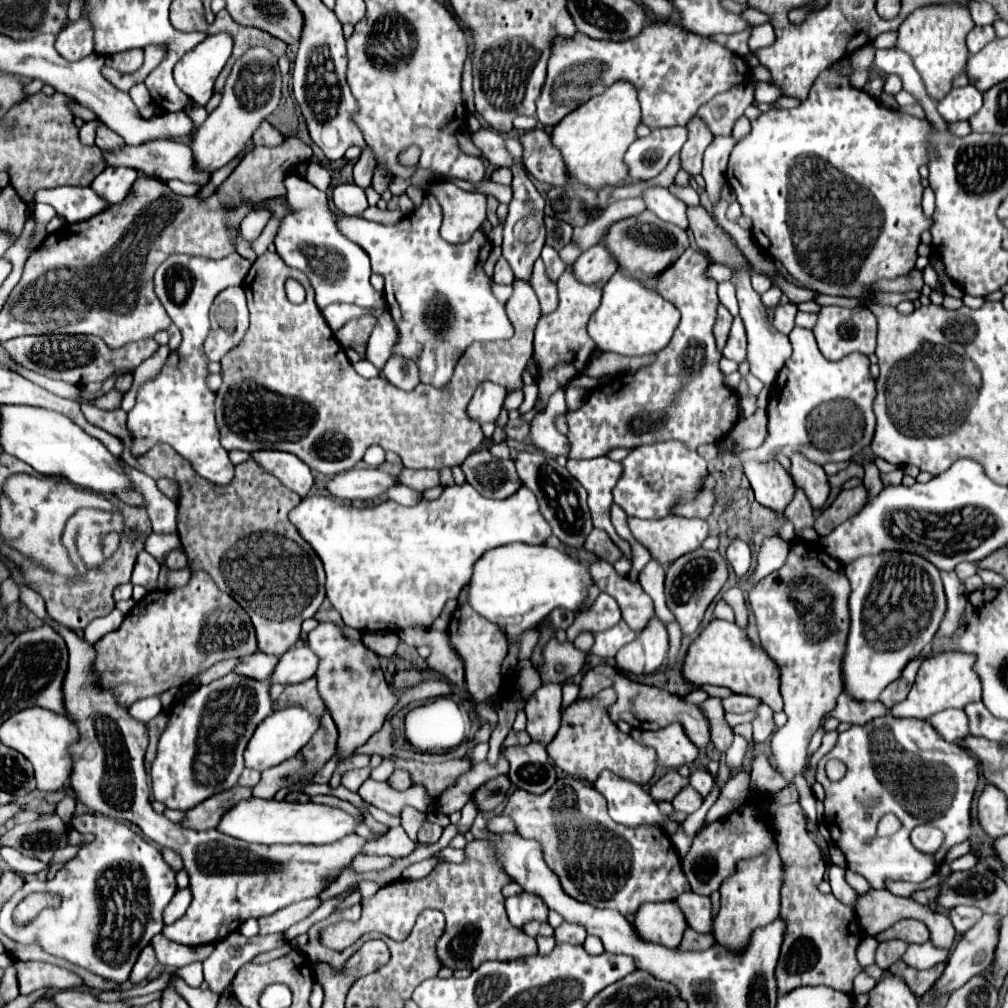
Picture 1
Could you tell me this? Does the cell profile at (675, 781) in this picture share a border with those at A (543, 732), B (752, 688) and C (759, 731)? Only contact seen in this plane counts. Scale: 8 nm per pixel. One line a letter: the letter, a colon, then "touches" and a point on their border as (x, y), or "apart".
A: apart
B: apart
C: apart

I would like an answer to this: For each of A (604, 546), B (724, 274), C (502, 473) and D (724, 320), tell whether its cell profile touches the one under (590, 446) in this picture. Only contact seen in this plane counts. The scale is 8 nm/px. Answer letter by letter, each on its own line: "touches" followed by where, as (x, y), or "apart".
A: apart
B: touches (708, 276)
C: apart
D: touches (712, 330)

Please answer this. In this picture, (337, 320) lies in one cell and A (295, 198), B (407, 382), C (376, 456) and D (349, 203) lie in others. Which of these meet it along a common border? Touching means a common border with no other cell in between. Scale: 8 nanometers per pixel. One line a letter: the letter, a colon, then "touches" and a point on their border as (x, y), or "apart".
A: touches (347, 304)
B: apart
C: apart
D: apart

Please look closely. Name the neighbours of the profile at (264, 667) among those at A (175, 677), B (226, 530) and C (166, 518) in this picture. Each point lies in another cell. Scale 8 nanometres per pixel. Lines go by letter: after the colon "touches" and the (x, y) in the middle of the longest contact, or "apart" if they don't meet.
A: touches (248, 654)
B: touches (267, 653)
C: apart

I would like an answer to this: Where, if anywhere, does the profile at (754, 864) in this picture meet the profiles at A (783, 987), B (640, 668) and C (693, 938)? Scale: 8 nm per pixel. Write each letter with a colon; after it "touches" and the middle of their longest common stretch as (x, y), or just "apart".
A: touches (781, 877)
B: apart
C: touches (713, 938)

